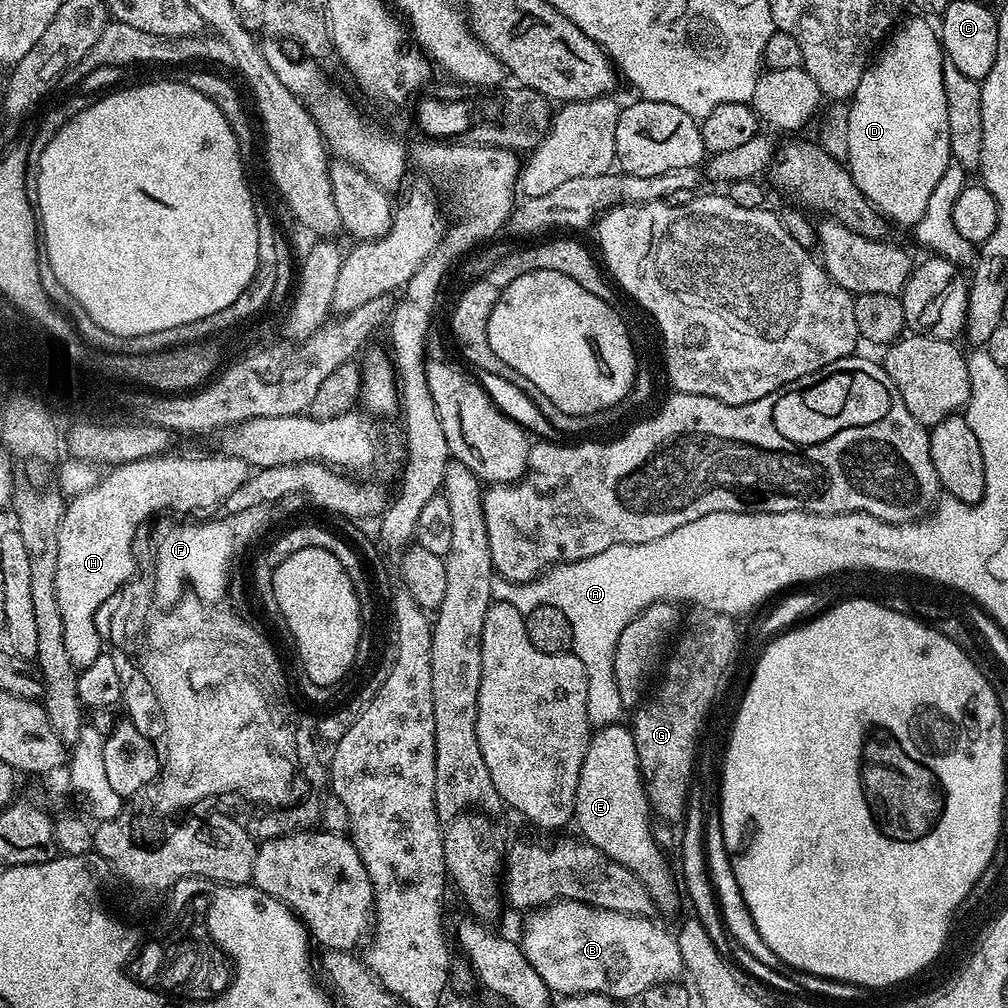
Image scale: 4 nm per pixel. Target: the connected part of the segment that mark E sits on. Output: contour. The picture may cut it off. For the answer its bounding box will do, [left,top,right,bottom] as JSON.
[574,723,678,912]

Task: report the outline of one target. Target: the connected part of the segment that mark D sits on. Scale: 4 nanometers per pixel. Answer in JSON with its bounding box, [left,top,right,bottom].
[846,14,953,226]

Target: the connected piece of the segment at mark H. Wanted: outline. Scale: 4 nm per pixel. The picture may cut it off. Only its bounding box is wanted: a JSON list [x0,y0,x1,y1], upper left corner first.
[54,454,250,670]

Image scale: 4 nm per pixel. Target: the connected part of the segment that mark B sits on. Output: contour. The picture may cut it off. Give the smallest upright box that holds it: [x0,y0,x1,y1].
[518,899,685,1002]

